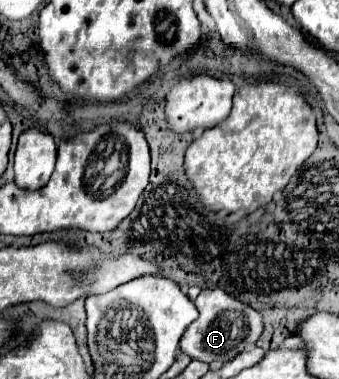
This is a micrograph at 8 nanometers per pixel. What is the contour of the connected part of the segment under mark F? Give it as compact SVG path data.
M215 288L215 290L201 290L201 294L195 300L195 306L199 310L199 318L185 330L179 342L179 350L187 354L193 360L201 362L227 362L235 358L235 354L247 350L249 346L255 346L257 338L263 332L263 320L257 310L251 306L243 306L239 300L231 298L227 292Z

